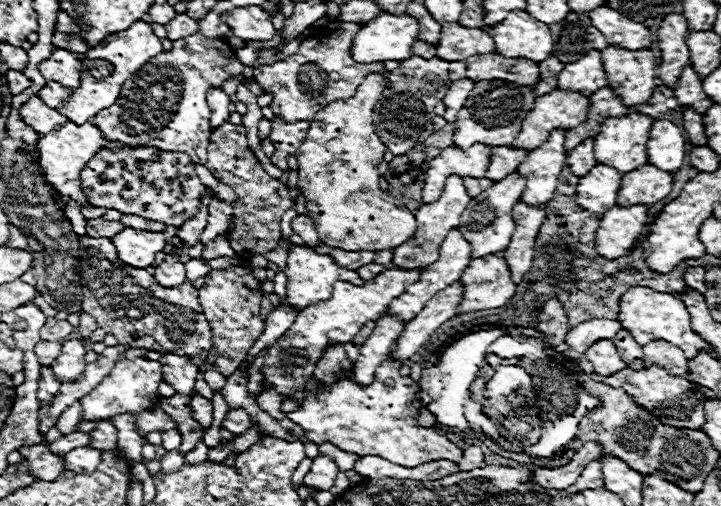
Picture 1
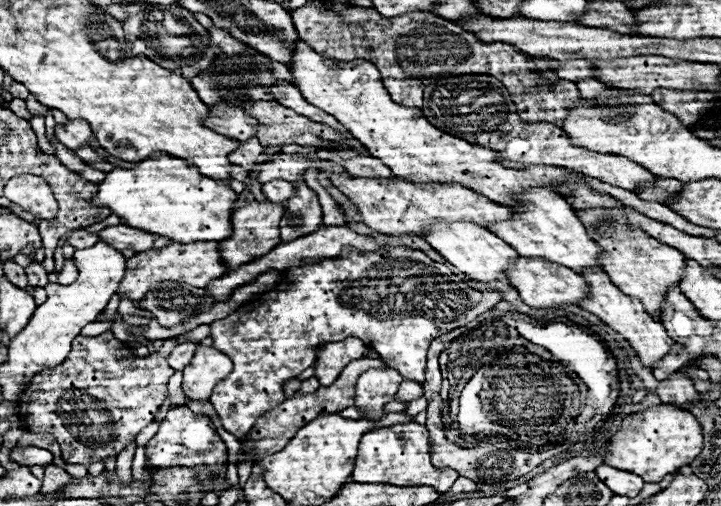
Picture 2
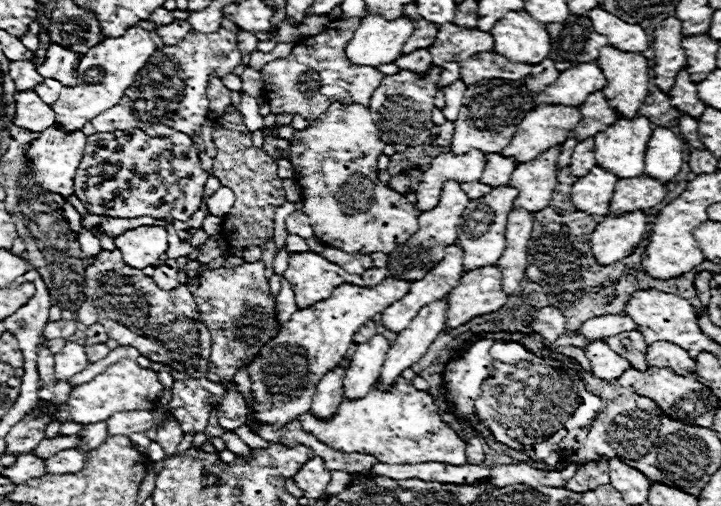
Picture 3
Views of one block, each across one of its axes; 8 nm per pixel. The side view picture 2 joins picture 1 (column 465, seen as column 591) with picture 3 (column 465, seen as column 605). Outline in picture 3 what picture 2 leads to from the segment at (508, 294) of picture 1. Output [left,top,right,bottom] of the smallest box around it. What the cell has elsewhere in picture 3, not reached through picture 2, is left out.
[446,266,508,328]

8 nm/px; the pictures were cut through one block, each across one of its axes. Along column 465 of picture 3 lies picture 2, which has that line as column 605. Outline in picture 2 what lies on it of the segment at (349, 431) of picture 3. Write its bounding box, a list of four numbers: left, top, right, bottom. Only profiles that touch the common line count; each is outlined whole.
[604,404,702,482]

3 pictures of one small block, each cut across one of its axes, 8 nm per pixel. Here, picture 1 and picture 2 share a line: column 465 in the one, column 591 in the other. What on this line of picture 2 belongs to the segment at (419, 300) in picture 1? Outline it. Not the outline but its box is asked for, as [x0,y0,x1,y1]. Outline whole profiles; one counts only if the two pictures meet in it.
[488,190,602,274]

